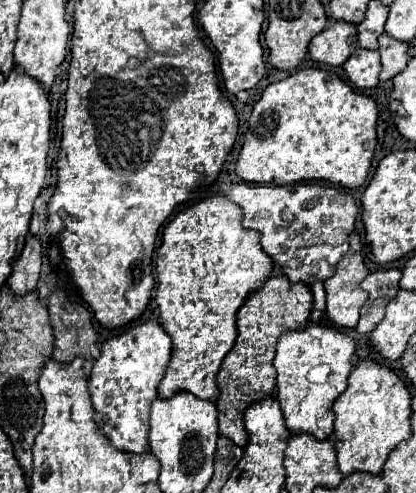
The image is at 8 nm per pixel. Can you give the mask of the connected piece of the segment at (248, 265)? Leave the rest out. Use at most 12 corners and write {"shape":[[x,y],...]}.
{"shape":[[216,195],[156,251],[172,359],[158,387],[204,401],[236,313],[274,271],[260,233]]}

